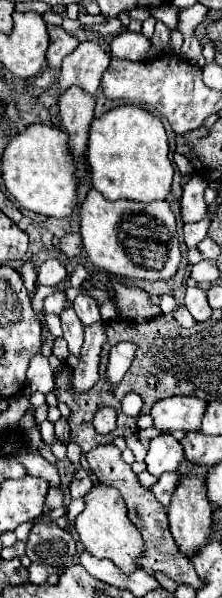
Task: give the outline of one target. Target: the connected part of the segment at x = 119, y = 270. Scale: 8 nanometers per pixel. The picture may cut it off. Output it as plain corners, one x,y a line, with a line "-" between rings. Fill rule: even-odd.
91,189
79,209
79,215
83,247
91,263
101,271
111,277
145,281
167,281
175,277
181,261
181,243
175,227
175,215
167,201
107,201
99,191

